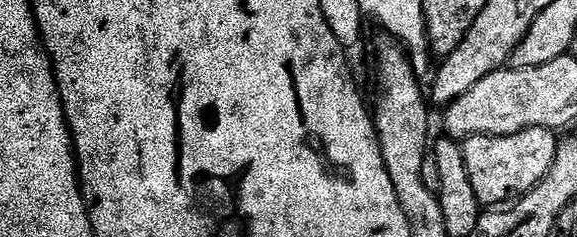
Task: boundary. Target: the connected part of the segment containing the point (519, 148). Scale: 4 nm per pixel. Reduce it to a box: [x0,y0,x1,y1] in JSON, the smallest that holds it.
[463,127,558,205]

